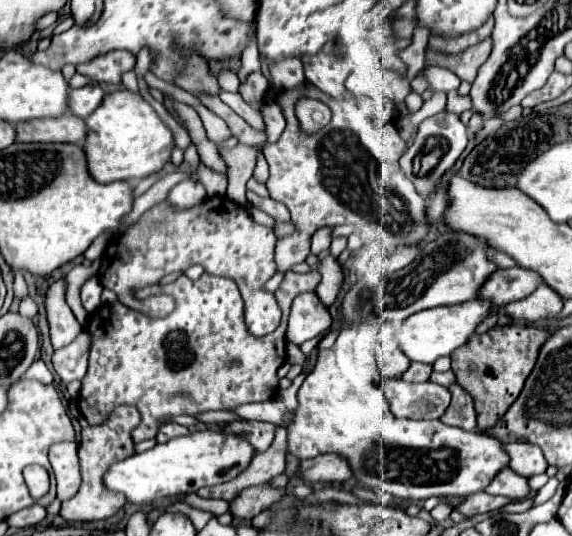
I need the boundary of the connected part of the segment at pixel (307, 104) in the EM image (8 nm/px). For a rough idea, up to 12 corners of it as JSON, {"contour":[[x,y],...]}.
{"contour":[[302,98],[296,104],[300,130],[310,136],[330,122],[322,102]]}

